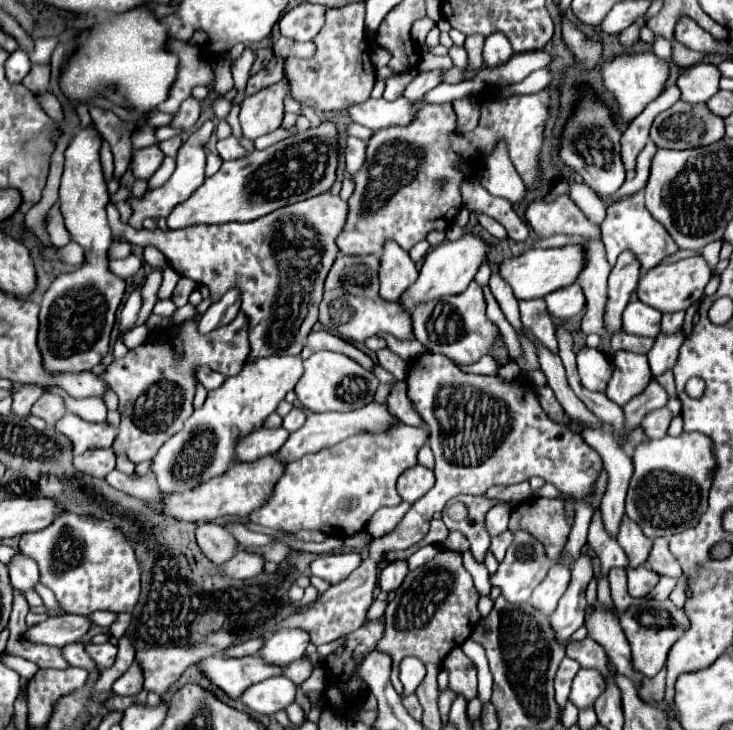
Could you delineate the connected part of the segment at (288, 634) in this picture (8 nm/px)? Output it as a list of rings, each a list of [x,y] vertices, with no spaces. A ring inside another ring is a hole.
[[[282,628],[272,638],[266,640],[260,656],[276,666],[288,666],[294,660],[300,660],[310,644],[310,634],[302,628]]]

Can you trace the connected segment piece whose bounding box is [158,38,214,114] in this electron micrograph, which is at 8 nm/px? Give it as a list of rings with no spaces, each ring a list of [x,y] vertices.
[[[166,40],[166,50],[178,56],[178,74],[170,86],[168,98],[158,106],[160,112],[174,114],[180,104],[190,96],[194,86],[208,86],[214,82],[214,72],[210,66],[204,66],[200,50],[184,40]]]

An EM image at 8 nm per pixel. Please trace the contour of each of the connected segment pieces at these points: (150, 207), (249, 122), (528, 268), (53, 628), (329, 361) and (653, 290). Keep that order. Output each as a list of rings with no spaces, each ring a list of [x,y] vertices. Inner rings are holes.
[[[202,124],[196,132],[198,132],[198,140],[186,140],[180,150],[178,150],[178,156],[176,156],[176,170],[174,174],[168,178],[166,184],[162,184],[160,188],[154,188],[154,190],[148,190],[142,198],[136,198],[136,196],[130,196],[128,198],[128,204],[132,206],[132,216],[128,220],[128,224],[136,230],[142,230],[142,222],[146,218],[166,218],[174,206],[182,204],[184,200],[188,200],[192,196],[194,190],[198,190],[204,180],[206,180],[206,174],[204,174],[204,166],[206,166],[206,154],[204,154],[204,144],[208,142],[210,134],[214,130],[214,124]]]
[[[282,78],[278,84],[262,88],[260,92],[246,96],[240,108],[242,134],[250,140],[264,136],[280,128],[284,118],[284,96],[288,90],[288,80]]]
[[[572,244],[548,250],[526,250],[518,258],[504,260],[500,264],[500,274],[512,286],[514,296],[518,300],[530,300],[530,298],[544,298],[554,290],[574,284],[584,266],[586,266],[586,248],[582,244]]]
[[[62,614],[58,618],[48,618],[42,624],[28,628],[24,638],[30,642],[40,642],[40,644],[62,648],[64,644],[80,642],[88,634],[90,626],[92,626],[92,620],[88,616]]]
[[[316,352],[304,360],[304,376],[296,384],[296,396],[310,412],[352,412],[374,400],[378,378],[352,358],[336,352]]]
[[[702,256],[684,258],[674,264],[658,264],[658,266],[646,270],[638,282],[636,294],[638,294],[640,302],[654,306],[662,314],[672,314],[678,310],[686,310],[690,304],[700,300],[710,278],[712,278],[712,272],[710,272],[706,260],[702,260]]]

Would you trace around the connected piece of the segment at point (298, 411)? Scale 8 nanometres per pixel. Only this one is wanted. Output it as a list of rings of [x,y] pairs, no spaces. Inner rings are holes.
[[[294,406],[294,408],[290,410],[290,414],[284,418],[284,424],[282,424],[282,426],[284,426],[288,432],[296,432],[298,428],[304,426],[304,422],[306,422],[306,412],[304,412],[304,408]]]

